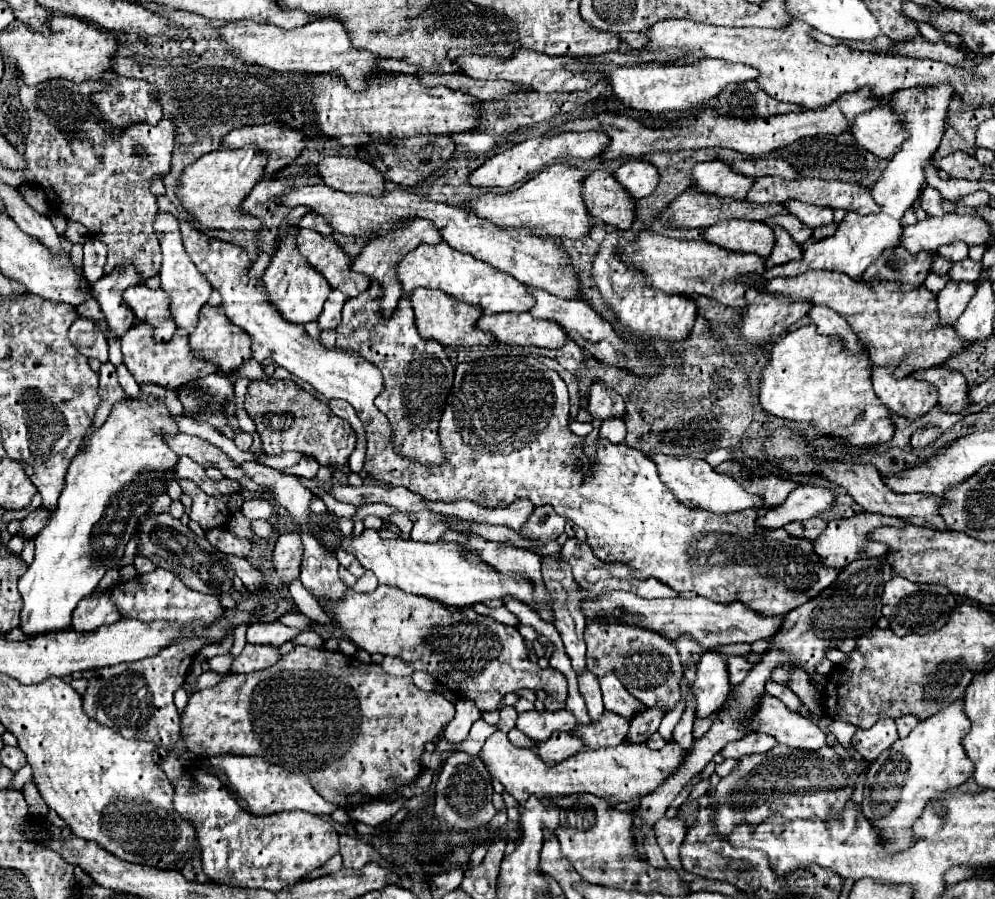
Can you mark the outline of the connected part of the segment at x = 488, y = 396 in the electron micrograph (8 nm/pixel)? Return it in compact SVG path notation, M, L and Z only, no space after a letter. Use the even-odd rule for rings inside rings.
M181 223L181 237L187 255L207 277L213 289L217 289L223 297L223 311L229 321L241 327L253 339L251 353L253 359L265 363L271 359L275 365L287 369L291 375L311 383L323 397L327 399L345 399L353 405L359 419L365 427L367 437L367 457L365 469L371 477L387 485L401 485L409 491L421 495L427 501L461 501L469 499L481 507L509 507L517 499L527 499L535 507L539 505L553 505L559 515L571 519L579 527L587 531L587 543L593 553L601 561L621 561L635 569L635 575L641 579L655 577L673 591L693 591L701 597L711 601L729 605L733 601L749 603L749 607L767 617L785 615L791 609L807 603L809 599L817 597L823 589L827 589L839 575L839 569L827 567L819 557L813 557L815 543L809 539L797 539L789 535L785 529L763 529L757 525L755 509L745 509L739 513L729 515L715 515L703 509L689 509L661 483L657 475L657 465L641 451L615 445L609 441L599 441L597 445L597 463L589 469L587 475L575 471L577 457L573 455L573 447L581 445L581 437L577 437L567 423L569 411L569 395L565 381L557 375L557 371L549 369L535 357L483 357L471 363L461 363L455 369L455 383L453 391L447 399L439 439L445 449L447 463L441 467L419 465L409 459L395 455L391 443L391 427L387 417L375 407L375 397L383 391L383 377L381 371L359 357L357 353L343 353L337 349L325 349L319 341L311 339L301 325L287 323L277 315L277 309L267 301L261 279L247 277L247 269L251 267L251 259L241 247L235 247L225 241L211 239L189 223Z

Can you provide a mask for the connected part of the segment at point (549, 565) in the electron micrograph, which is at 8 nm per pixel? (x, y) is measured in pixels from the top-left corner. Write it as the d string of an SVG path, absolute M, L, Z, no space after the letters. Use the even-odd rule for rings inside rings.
M549 555L549 557L543 557L541 559L543 567L541 567L541 573L543 573L543 581L547 585L549 591L553 591L553 597L555 597L555 607L553 607L553 625L555 629L559 631L561 639L563 639L563 645L565 645L565 653L569 655L571 663L573 663L573 669L577 675L581 675L585 671L585 639L583 639L583 631L585 631L585 625L587 625L587 619L581 611L581 595L579 595L579 587L573 579L573 573L571 573L571 567L567 563L563 563L557 555Z

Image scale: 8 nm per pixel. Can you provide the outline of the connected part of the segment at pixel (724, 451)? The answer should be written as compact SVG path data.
M718 448L712 452L710 452L705 461L709 463L712 467L716 467L717 465L733 459L733 452L728 448Z

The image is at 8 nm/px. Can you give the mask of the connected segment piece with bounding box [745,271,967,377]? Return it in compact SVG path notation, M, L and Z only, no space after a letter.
M805 271L797 277L775 277L769 281L765 281L763 275L745 275L745 283L791 301L809 301L811 305L825 305L837 311L853 327L853 333L867 349L871 363L877 367L895 367L895 377L907 377L917 369L941 365L953 353L967 347L953 327L939 325L937 295L925 287L903 293L897 289L897 283L853 281L847 275L833 271Z

